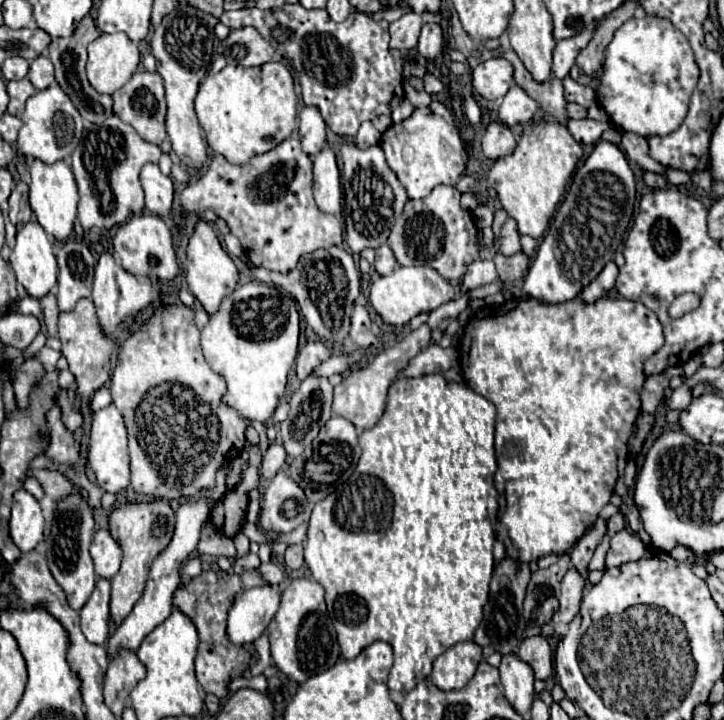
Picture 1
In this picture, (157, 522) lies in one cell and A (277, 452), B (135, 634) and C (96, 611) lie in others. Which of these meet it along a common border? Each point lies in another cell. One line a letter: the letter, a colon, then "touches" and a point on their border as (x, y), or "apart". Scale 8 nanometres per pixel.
A: apart
B: touches (149, 570)
C: touches (109, 601)

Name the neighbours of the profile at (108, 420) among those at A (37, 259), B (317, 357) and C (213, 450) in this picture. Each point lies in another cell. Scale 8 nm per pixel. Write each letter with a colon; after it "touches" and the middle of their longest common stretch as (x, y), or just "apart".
A: apart
B: apart
C: touches (127, 440)

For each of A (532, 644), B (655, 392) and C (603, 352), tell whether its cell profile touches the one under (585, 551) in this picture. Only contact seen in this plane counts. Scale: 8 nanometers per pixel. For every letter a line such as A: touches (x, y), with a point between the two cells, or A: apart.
A: apart
B: apart
C: touches (583, 534)

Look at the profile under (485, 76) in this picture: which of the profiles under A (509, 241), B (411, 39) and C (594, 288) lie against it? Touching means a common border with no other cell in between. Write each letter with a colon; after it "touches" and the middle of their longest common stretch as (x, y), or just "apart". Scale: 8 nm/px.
A: apart
B: apart
C: apart

